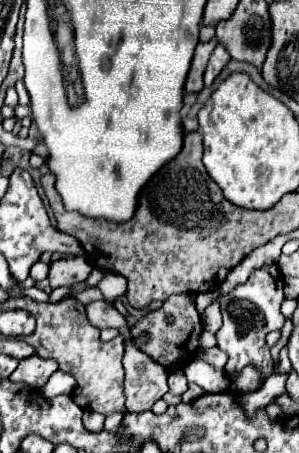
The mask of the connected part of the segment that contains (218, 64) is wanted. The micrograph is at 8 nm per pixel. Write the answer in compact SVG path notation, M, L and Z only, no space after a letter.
M218 44L216 50L214 50L214 54L212 54L212 58L210 58L210 62L208 62L208 68L206 68L206 72L204 72L204 84L206 84L208 88L212 86L212 82L216 80L216 76L226 68L228 62L230 62L230 54Z

